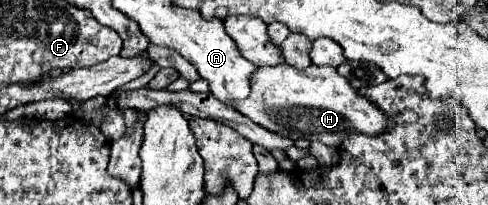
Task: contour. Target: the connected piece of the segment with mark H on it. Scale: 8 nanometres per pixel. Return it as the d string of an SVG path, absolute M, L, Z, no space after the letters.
M278 64L274 68L258 68L258 72L250 76L250 96L238 100L234 110L274 134L290 140L298 140L300 136L306 140L316 138L326 146L338 146L346 136L356 132L374 136L394 126L394 120L386 112L358 96L348 80L332 66L308 66L306 70L296 70L288 64Z

